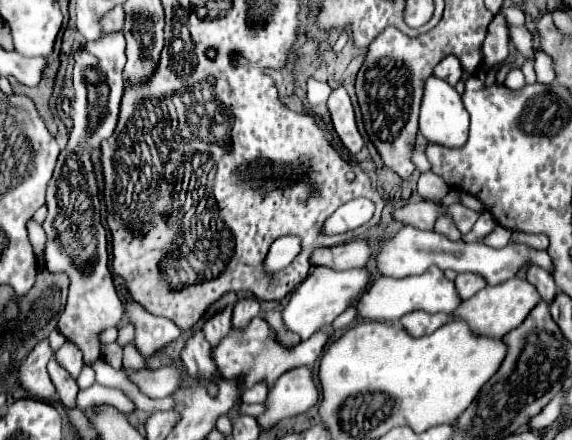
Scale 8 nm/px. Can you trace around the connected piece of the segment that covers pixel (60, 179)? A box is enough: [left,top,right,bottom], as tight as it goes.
[43,32,125,366]

